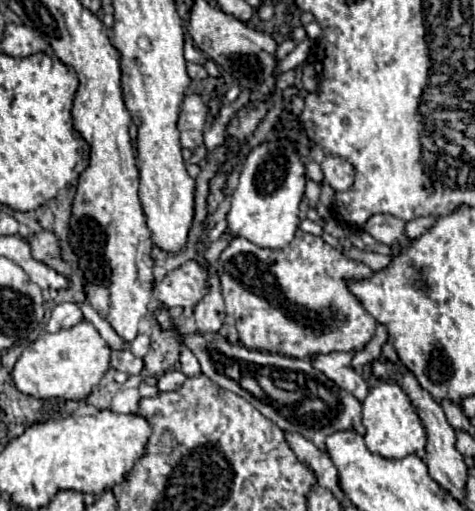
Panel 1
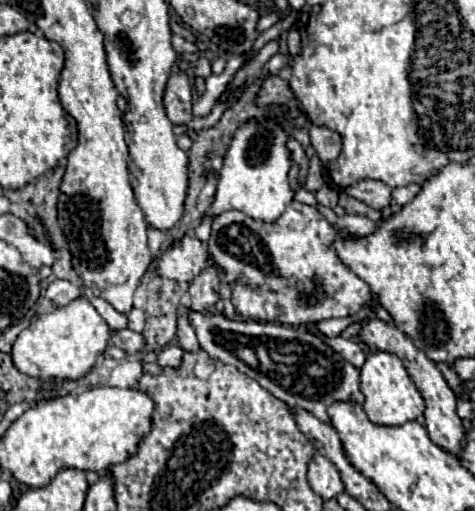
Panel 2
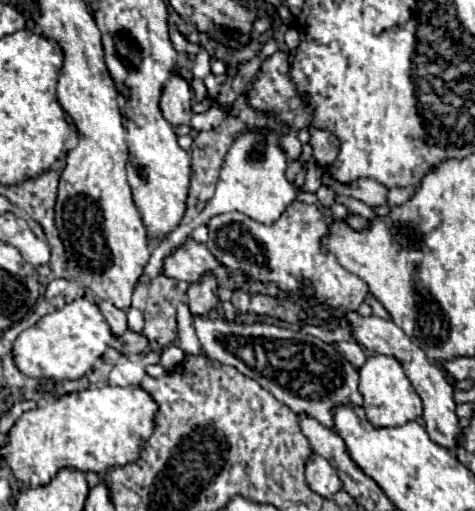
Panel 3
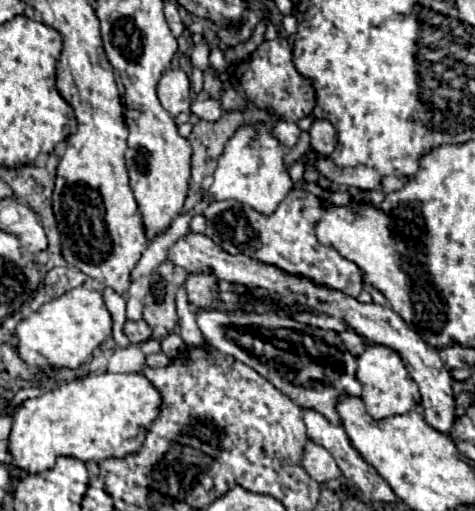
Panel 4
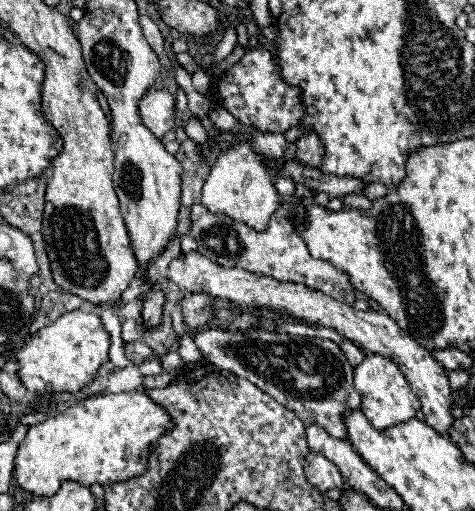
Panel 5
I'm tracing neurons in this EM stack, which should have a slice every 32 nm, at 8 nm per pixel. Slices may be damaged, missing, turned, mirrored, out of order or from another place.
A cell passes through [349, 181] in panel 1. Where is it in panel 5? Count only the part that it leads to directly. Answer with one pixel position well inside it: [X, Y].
[310, 150]

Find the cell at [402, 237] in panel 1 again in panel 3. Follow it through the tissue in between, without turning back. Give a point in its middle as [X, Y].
[367, 191]

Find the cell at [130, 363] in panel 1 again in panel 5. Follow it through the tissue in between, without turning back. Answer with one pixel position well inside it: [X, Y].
[139, 352]

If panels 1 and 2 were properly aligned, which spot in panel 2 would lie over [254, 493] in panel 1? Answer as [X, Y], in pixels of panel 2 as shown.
[256, 464]

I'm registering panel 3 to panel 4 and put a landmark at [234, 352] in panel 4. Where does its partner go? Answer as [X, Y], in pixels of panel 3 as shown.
[234, 364]

